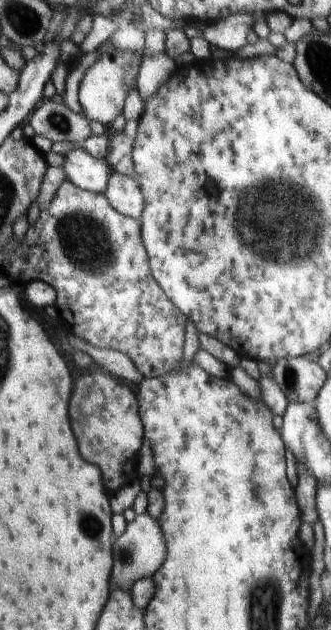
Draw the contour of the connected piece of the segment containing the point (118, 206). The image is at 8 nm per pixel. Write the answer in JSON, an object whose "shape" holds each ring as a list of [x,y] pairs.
{"shape":[[[113,171],[109,185],[103,194],[118,213],[137,221],[140,220],[143,215],[144,200],[141,189],[133,176],[127,177]]]}

